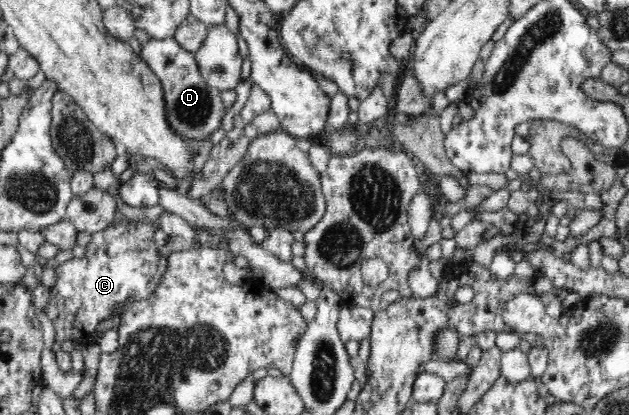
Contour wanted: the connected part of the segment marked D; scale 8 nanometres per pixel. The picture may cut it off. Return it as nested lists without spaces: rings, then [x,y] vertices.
[[[175,37],[165,40],[151,38],[143,46],[141,57],[147,61],[155,75],[161,79],[168,122],[182,136],[190,138],[190,141],[203,140],[210,138],[212,134],[221,128],[222,120],[227,110],[223,105],[220,90],[210,87],[201,76],[194,52],[189,52],[181,47],[181,44],[179,44]]]

